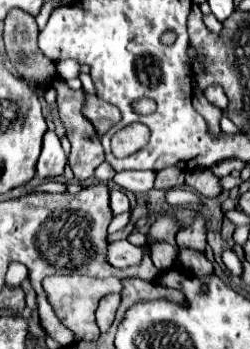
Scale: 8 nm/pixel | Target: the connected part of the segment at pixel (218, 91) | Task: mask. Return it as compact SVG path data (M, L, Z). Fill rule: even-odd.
M211 85L211 87L207 87L207 89L203 91L203 95L207 97L207 101L209 101L209 103L213 103L215 107L219 107L221 111L225 111L225 109L227 109L227 97L223 95L223 89L221 89L221 87Z

